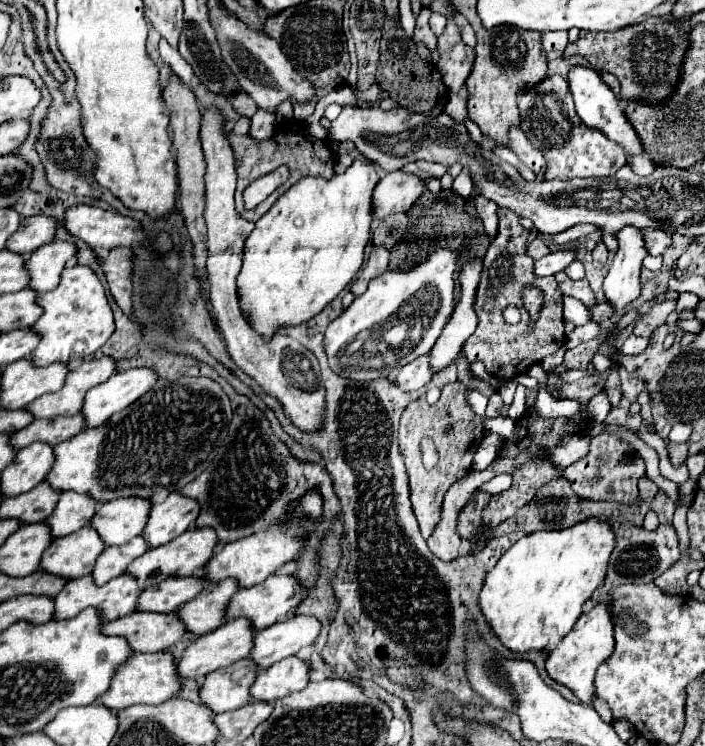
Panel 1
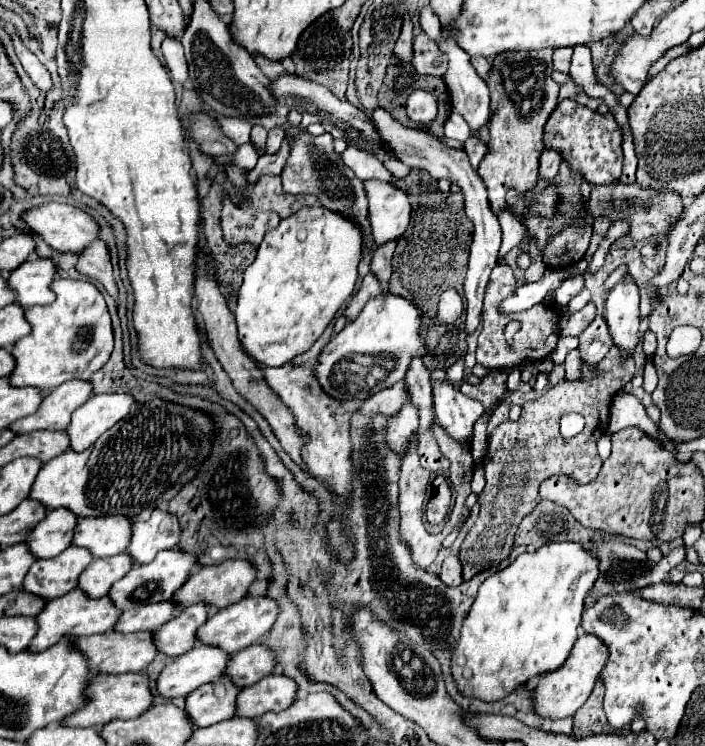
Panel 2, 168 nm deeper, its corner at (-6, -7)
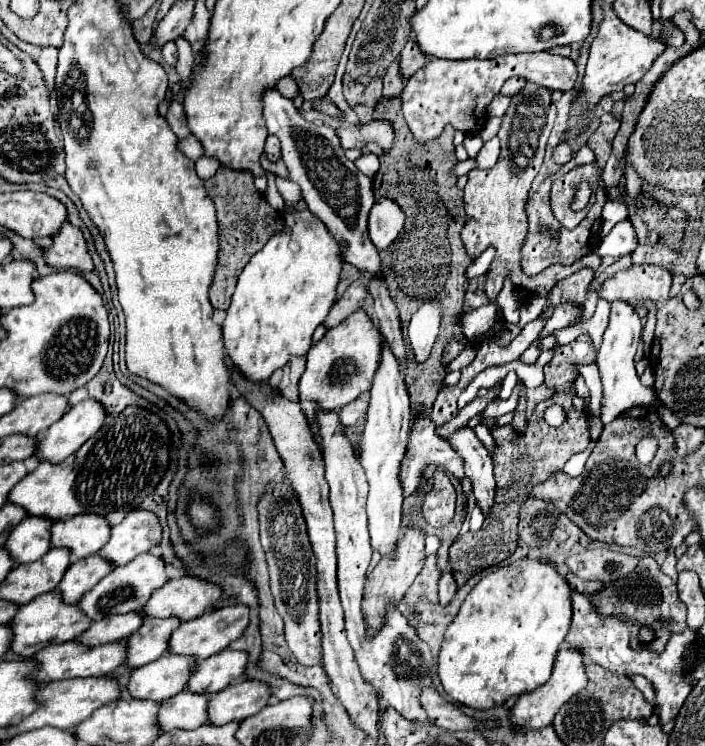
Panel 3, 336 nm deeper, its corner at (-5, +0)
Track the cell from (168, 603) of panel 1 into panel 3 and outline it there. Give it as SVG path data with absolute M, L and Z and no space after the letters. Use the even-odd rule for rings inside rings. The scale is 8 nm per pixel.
M138 612L130 614L118 614L112 618L102 618L100 622L94 622L90 630L86 630L76 642L84 646L102 646L110 642L120 642L122 638L128 638L134 630L142 626L144 618Z

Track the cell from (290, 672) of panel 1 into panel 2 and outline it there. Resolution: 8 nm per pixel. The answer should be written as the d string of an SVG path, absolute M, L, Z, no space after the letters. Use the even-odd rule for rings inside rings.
M267 675L251 687L239 691L237 715L259 719L269 711L287 709L297 695L297 683L285 675Z

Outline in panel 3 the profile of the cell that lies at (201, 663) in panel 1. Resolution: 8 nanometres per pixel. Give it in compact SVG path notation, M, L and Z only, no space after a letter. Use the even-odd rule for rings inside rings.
M164 654L158 660L134 670L128 680L128 692L136 700L164 702L176 696L186 686L194 658Z

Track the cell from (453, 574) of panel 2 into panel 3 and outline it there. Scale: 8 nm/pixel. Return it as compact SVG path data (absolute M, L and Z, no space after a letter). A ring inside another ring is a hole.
M444 572L444 574L442 574L442 578L440 578L440 582L438 582L438 588L440 588L440 592L438 592L440 600L438 600L438 602L440 602L442 606L450 604L450 600L452 600L454 594L456 594L456 582L454 582L454 578L452 578L450 572Z

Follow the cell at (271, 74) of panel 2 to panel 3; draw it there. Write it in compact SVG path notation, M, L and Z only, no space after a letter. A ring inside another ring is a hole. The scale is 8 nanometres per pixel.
M291 75L286 76L280 84L278 84L278 92L284 96L284 98L290 98L294 100L298 96L298 86L294 82L294 78Z

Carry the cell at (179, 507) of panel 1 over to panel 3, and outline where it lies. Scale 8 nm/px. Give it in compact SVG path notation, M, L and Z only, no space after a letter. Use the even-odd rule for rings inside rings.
M130 510L126 518L110 530L110 540L98 552L112 566L124 566L142 552L158 546L162 528L158 518L146 510Z

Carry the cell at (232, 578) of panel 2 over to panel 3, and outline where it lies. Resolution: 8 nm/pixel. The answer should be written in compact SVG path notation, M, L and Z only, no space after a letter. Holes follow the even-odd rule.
M182 576L182 578L168 580L162 588L154 590L154 594L150 596L150 600L140 612L144 618L178 618L180 622L188 622L188 620L202 616L206 610L210 610L210 606L220 598L220 592L222 590L216 584L208 584L198 578L190 578L190 576Z

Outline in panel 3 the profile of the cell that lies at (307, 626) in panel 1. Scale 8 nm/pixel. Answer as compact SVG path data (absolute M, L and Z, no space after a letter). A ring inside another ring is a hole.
M224 650L206 660L196 660L196 666L186 682L186 690L194 694L216 694L230 682L244 676L246 662L248 654L234 650Z

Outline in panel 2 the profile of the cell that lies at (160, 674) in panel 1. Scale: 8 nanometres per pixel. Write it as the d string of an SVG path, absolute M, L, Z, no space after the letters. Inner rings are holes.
M121 673L121 675L97 675L91 679L91 685L87 687L89 703L79 709L79 713L73 713L73 717L61 721L71 727L103 727L113 719L133 719L139 717L143 711L147 711L153 705L153 693L149 687L149 677L145 673Z

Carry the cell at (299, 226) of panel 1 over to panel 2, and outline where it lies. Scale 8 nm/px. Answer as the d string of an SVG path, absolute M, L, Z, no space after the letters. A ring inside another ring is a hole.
M301 207L291 217L281 219L279 227L269 229L257 249L255 261L249 265L239 289L235 319L243 349L261 365L279 367L295 355L307 351L333 321L345 299L357 283L357 267L363 253L363 235L355 221L327 207Z

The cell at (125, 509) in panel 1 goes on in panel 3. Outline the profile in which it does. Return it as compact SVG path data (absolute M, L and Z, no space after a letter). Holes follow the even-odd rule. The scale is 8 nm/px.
M78 514L74 518L62 518L50 528L50 546L68 548L74 558L88 558L98 554L110 536L110 524L102 516Z

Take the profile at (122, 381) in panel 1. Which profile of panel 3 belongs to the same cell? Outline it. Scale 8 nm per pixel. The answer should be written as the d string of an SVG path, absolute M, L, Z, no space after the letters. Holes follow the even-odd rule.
M82 400L54 424L50 426L42 438L38 438L38 446L34 456L42 462L62 462L70 454L74 454L90 436L94 436L106 420L104 406L98 408L94 400Z

